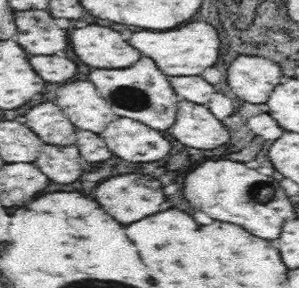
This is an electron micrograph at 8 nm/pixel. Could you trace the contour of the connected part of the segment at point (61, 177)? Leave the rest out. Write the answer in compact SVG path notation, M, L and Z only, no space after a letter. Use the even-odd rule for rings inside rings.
M46 144L40 154L38 154L38 160L36 160L36 166L56 184L70 184L74 180L78 180L82 174L84 174L84 168L90 166L82 160L82 156L78 154L78 148L76 146L50 146Z

